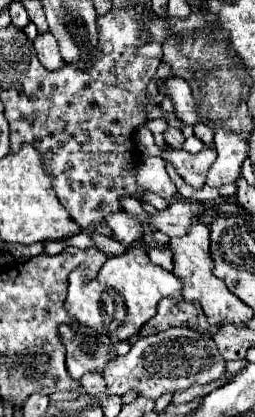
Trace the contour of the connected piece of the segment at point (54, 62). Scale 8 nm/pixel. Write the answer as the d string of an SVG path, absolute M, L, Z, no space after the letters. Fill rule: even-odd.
M50 32L38 34L34 38L34 48L38 52L38 58L40 58L42 66L46 66L48 70L58 70L64 64L62 56L58 52L58 42Z

